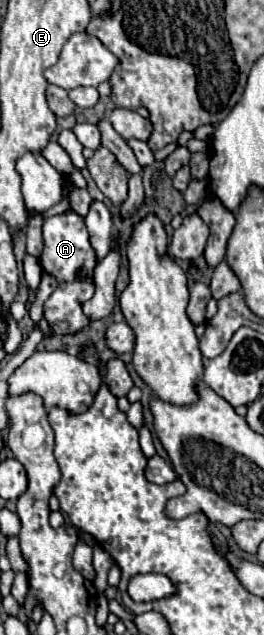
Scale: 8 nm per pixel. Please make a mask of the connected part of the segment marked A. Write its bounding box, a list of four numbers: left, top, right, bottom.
[41,210,95,282]

